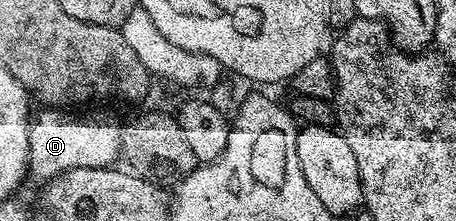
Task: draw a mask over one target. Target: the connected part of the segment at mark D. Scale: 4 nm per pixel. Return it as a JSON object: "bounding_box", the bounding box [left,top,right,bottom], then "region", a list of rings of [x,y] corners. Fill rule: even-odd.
{"bounding_box":[28,110,121,182],"region":[[[43,110],[39,117],[30,121],[29,130],[30,158],[28,160],[30,179],[46,182],[74,168],[110,168],[121,156],[121,132],[111,124],[98,124],[95,120],[74,120],[62,116],[59,110]]]}

